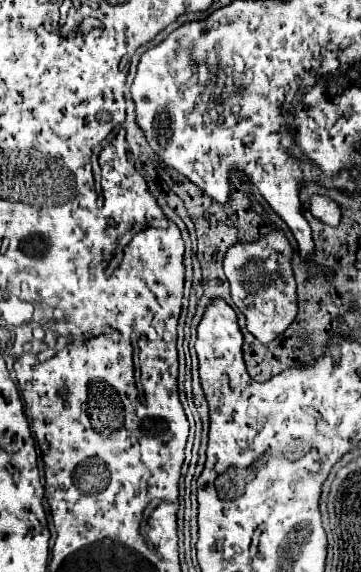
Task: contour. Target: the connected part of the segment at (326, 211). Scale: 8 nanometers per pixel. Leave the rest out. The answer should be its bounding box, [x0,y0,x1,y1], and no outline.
[311,197,341,225]

